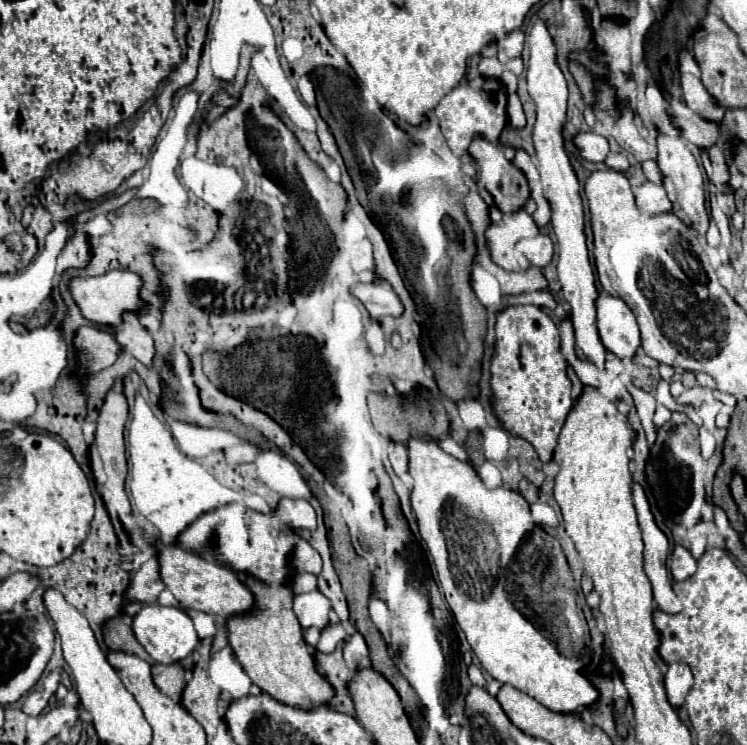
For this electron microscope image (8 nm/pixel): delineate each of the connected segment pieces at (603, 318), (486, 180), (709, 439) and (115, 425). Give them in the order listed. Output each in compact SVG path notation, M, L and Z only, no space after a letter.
M609 293L597 295L595 327L603 345L617 357L629 359L639 347L639 327L631 307Z
M473 137L471 139L471 145L467 149L467 155L473 159L475 163L475 183L481 185L493 199L495 207L503 213L507 211L517 211L525 205L525 201L529 199L529 185L527 185L527 177L523 171L519 171L505 155L503 155L503 149L499 145L495 145L493 141L487 141L487 139L481 139L481 137Z
M701 427L701 431L699 431L699 441L701 441L701 451L703 451L703 455L709 457L709 455L713 453L713 449L715 449L715 437L713 437L705 427Z
M109 387L103 403L99 407L99 415L97 415L97 427L95 427L95 437L97 437L97 447L99 447L99 455L105 463L105 473L107 473L107 483L105 487L111 493L111 507L121 515L129 511L129 499L125 493L125 477L127 477L127 463L125 463L125 445L123 445L123 425L127 421L127 397L123 391L117 391L115 387Z

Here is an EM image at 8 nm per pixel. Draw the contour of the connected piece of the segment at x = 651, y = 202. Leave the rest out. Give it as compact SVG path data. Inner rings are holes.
M645 181L643 185L635 187L635 199L643 213L663 213L673 207L665 187L653 181Z

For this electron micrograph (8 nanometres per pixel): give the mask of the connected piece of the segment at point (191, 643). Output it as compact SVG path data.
M159 603L141 605L137 615L133 617L131 631L155 663L180 661L195 650L195 645L199 641L191 617L181 607L173 607L173 605L159 605Z

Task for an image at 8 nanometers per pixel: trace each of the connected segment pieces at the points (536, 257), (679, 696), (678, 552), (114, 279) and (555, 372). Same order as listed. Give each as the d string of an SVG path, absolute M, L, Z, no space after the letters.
M537 235L531 239L523 239L517 245L517 251L525 255L533 267L545 267L553 255L553 243L547 235Z
M673 663L669 665L669 671L665 675L665 691L667 691L667 701L671 707L681 709L685 705L685 699L693 687L693 675L687 663Z
M673 545L669 559L671 559L671 573L675 581L685 581L697 571L697 563L693 555L683 545Z
M107 271L105 275L97 275L97 277L79 277L79 275L71 277L67 281L67 291L75 301L83 319L87 319L93 325L113 327L119 323L121 311L135 309L139 305L139 299L137 299L139 285L141 285L139 277L131 271Z
M507 305L495 313L495 343L493 355L489 361L491 371L491 397L489 405L497 423L511 435L525 439L537 453L541 463L553 459L553 453L559 443L559 423L563 425L571 403L563 399L571 391L571 383L565 375L567 361L561 353L561 331L559 327L535 305Z

